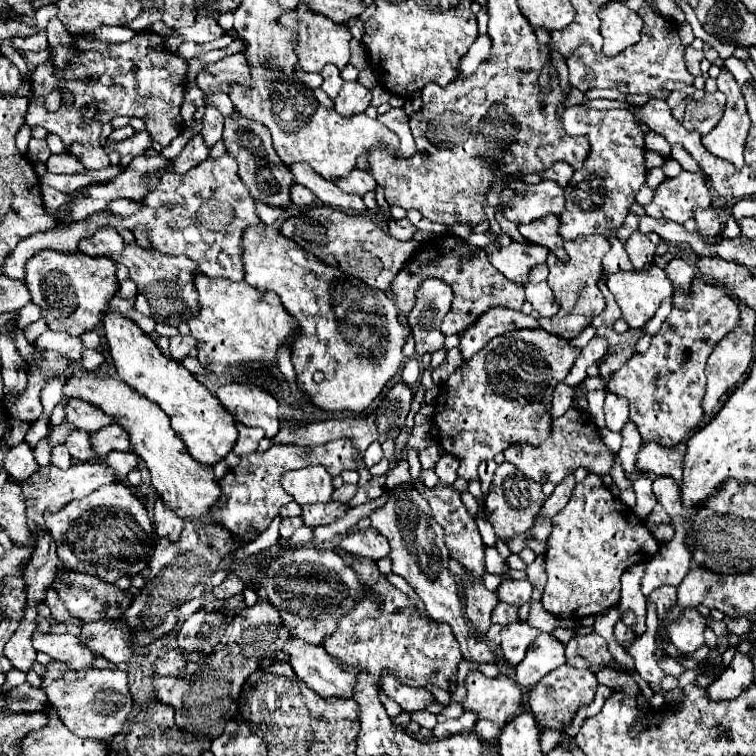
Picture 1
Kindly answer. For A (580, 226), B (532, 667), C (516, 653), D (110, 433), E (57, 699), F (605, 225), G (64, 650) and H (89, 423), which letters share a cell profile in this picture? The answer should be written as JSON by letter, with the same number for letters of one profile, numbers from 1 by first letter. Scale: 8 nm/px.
{"A":1,"B":2,"C":3,"D":4,"E":5,"F":1,"G":6,"H":7}

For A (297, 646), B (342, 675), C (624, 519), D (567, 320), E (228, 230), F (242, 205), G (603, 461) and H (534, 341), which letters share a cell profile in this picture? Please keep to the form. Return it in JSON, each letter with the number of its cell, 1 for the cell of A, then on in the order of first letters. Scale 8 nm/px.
{"A":1,"B":1,"C":2,"D":3,"E":4,"F":4,"G":5,"H":6}

